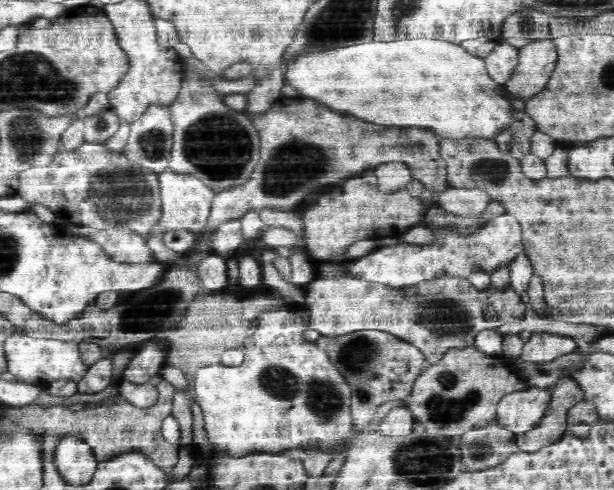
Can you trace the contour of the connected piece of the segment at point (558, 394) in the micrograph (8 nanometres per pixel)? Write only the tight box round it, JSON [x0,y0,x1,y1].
[515,375,582,452]

